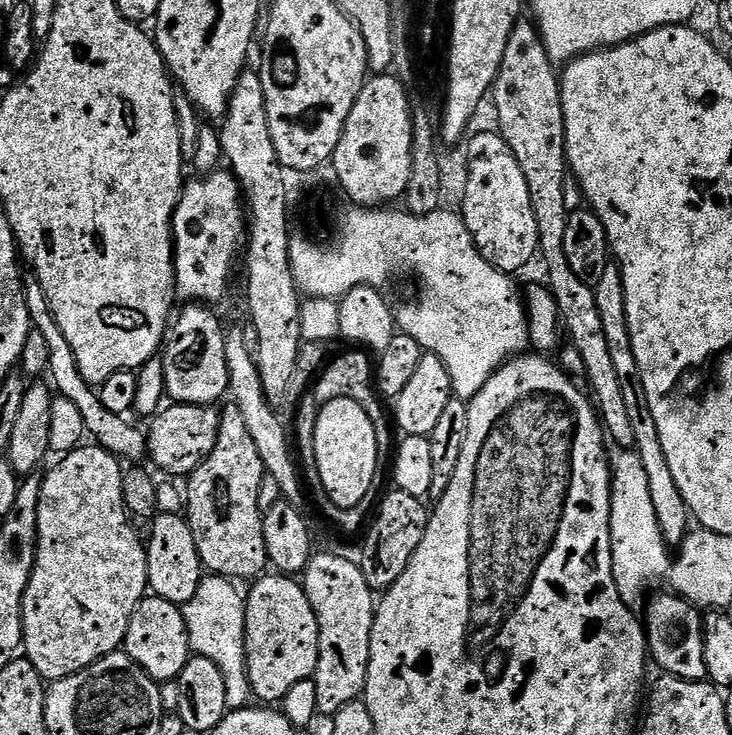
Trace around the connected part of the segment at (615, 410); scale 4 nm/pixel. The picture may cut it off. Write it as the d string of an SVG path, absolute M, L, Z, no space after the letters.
M524 18L517 23L515 30L510 36L510 42L506 48L500 73L496 76L495 85L490 93L491 99L496 99L496 116L500 119L498 131L504 137L504 141L514 150L518 158L518 166L522 166L522 174L526 174L526 184L530 186L532 205L534 206L536 221L540 230L540 252L542 260L548 263L548 277L546 283L551 288L554 298L558 302L558 310L562 317L563 327L572 335L572 344L584 363L584 372L592 383L591 391L600 395L599 407L602 409L603 419L609 433L616 435L620 446L628 446L635 438L631 428L631 420L627 416L630 401L624 397L624 384L620 381L620 368L616 365L616 356L612 353L612 340L608 337L608 328L604 325L604 316L600 313L600 304L596 301L597 289L588 284L570 266L570 258L566 250L566 234L568 233L568 176L570 180L570 165L568 162L568 147L566 146L566 126L564 125L564 111L562 110L562 98L560 97L561 77L556 74L557 65L548 56L548 50L544 45L544 39L540 36L540 29L531 19Z

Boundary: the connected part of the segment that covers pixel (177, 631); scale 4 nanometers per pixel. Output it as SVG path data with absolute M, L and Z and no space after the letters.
M155 594L141 600L132 615L128 633L124 635L122 648L135 664L146 670L150 679L157 682L179 681L182 670L193 655L181 605L172 604Z

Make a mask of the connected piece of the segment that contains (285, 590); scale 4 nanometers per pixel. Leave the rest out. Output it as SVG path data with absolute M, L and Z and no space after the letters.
M265 574L251 585L252 593L249 591L246 596L248 609L244 649L248 652L248 681L253 697L260 702L283 701L284 696L298 686L298 682L313 679L316 675L320 657L318 618L314 606L310 606L310 598L306 598L303 583L296 581L295 584L292 580L295 579L288 574Z

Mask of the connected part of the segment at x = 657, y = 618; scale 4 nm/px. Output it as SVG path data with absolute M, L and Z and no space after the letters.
M660 596L648 608L646 635L648 651L653 661L660 660L663 671L669 676L683 680L707 681L705 617L700 617L701 609L696 604L685 601L680 596Z

